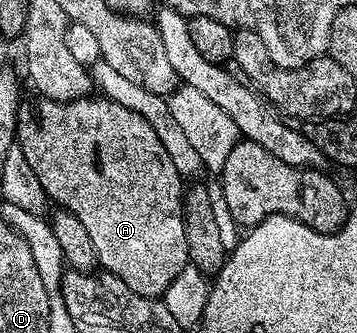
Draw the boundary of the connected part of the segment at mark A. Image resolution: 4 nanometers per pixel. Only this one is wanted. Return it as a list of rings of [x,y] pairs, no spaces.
[[[89,95],[79,97],[73,101],[50,101],[47,99],[35,99],[29,103],[21,104],[18,115],[16,116],[16,140],[18,153],[24,156],[24,165],[34,175],[38,175],[38,183],[42,183],[45,198],[56,200],[55,204],[61,209],[69,209],[74,215],[78,215],[82,227],[86,227],[86,232],[90,235],[94,243],[94,251],[99,268],[105,273],[113,273],[130,291],[134,291],[143,297],[163,298],[166,287],[178,279],[181,271],[188,266],[188,248],[186,247],[186,227],[184,226],[184,190],[186,188],[185,178],[181,177],[178,167],[174,167],[174,162],[170,159],[166,147],[162,147],[162,142],[158,140],[158,135],[154,135],[154,127],[142,119],[130,107],[122,103],[114,103],[103,95]]]

